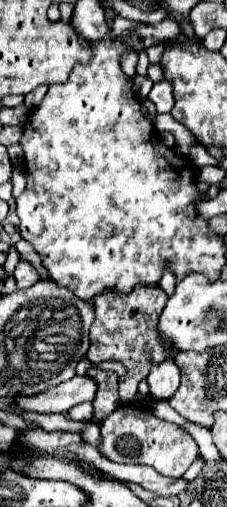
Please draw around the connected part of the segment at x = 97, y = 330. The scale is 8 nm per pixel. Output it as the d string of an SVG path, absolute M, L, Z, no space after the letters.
M159 284L135 286L129 294L117 294L113 290L105 290L95 296L95 322L89 330L89 352L87 358L91 364L119 360L127 368L127 378L119 380L119 398L121 404L133 402L137 396L137 384L147 378L153 362L161 362L171 358L173 350L169 342L159 336L157 324L159 314L167 302L167 294Z

